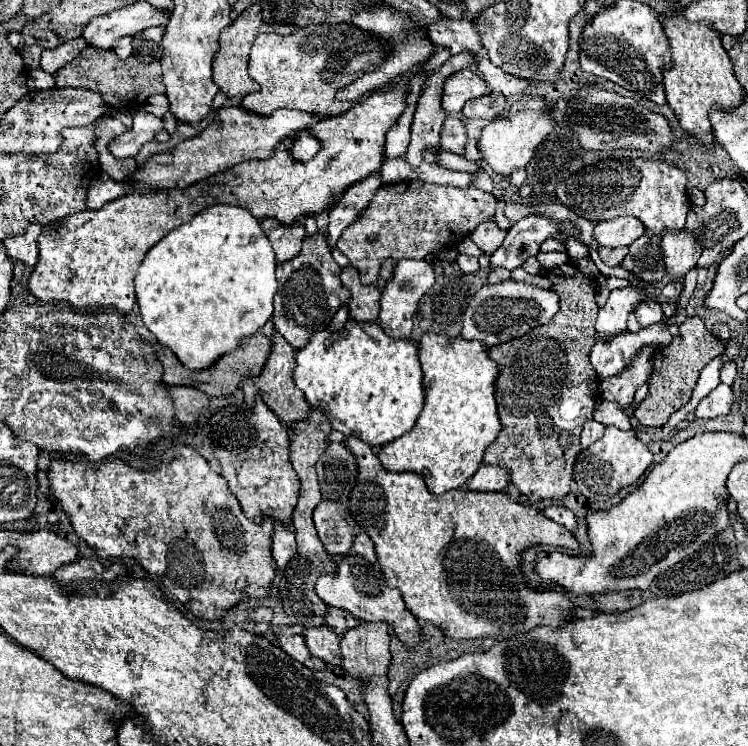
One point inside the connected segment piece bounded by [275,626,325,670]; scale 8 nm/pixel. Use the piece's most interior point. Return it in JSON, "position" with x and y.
{"position":[293,644]}

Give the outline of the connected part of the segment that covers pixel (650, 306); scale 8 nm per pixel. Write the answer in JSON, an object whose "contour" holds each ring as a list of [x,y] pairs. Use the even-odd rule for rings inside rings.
{"contour":[[[645,300],[645,302],[641,302],[637,308],[635,308],[635,316],[637,316],[637,320],[639,320],[639,324],[645,328],[645,326],[649,326],[649,324],[657,324],[657,322],[661,322],[665,316],[663,316],[663,310],[661,310],[661,306],[659,306],[659,302],[655,302],[655,300]]]}

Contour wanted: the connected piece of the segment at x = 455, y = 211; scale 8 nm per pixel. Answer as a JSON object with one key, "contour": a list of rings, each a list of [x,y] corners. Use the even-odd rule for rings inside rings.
{"contour":[[[405,180],[381,186],[373,196],[373,202],[363,212],[361,220],[353,222],[343,230],[337,248],[351,260],[351,266],[359,270],[363,284],[377,284],[383,260],[423,260],[427,254],[447,248],[447,242],[459,244],[463,238],[469,236],[471,230],[475,230],[475,226],[479,226],[485,220],[491,220],[493,214],[495,196],[477,190],[475,186],[447,188],[421,180]],[[369,234],[375,234],[377,240],[369,242]]]}

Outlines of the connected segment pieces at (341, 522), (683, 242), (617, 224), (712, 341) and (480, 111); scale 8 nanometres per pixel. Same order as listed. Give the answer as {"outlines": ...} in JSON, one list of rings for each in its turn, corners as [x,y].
{"outlines":[[[[323,500],[313,512],[313,520],[319,540],[333,558],[339,560],[351,554],[351,546],[359,534],[359,528],[343,504]]],[[[665,230],[661,240],[667,272],[677,278],[685,276],[699,260],[701,246],[695,242],[693,232],[689,230]]],[[[619,216],[613,220],[599,222],[595,226],[593,238],[599,242],[599,246],[621,248],[621,246],[631,246],[643,234],[645,234],[645,226],[641,224],[641,220],[633,216]]],[[[689,316],[681,326],[679,332],[673,336],[671,344],[665,348],[657,348],[653,356],[653,374],[649,378],[649,392],[643,398],[641,406],[635,412],[635,418],[645,428],[657,428],[667,424],[669,416],[677,412],[691,400],[691,392],[699,380],[701,370],[709,360],[723,354],[725,346],[719,338],[715,338],[703,324],[699,316]]],[[[491,92],[487,96],[479,96],[477,100],[469,100],[463,106],[463,116],[467,118],[483,118],[483,120],[495,120],[507,110],[505,96]]]]}

